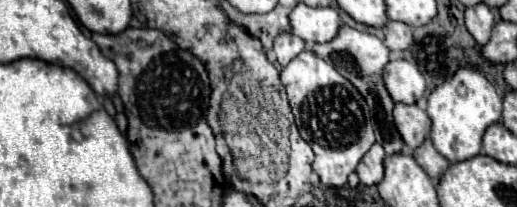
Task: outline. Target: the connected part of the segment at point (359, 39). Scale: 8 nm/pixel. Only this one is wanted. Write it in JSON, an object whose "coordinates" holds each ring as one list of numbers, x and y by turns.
{"coordinates":[[342,26,338,36,330,42,324,42,324,44,316,44,312,48,320,58,324,58,326,62,332,62,334,68,346,78,350,80,358,92,364,96,364,100,368,102,370,106,370,112,372,112,372,126,374,126,374,134,376,134,376,142,384,146,386,154,394,154,394,152,404,152,406,146,400,138,400,134,396,132,396,126,392,122,392,108,394,108,394,102,384,86,384,80,382,80,382,72,386,68,386,64,390,62,390,48,380,40,376,38,374,34,368,34,368,32,360,32,360,30,354,30,350,26]]}

